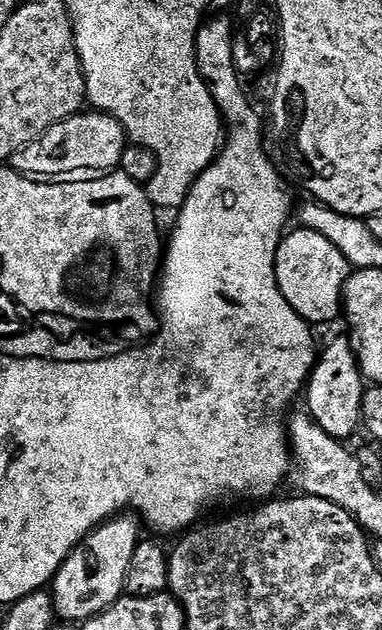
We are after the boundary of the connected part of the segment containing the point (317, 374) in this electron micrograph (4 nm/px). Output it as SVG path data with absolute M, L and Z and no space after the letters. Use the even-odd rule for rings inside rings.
M335 338L324 350L322 347L315 369L311 371L310 379L305 387L306 413L311 415L311 419L326 434L340 440L347 440L355 429L360 429L363 421L365 375L361 369L360 355L352 339L348 338Z

